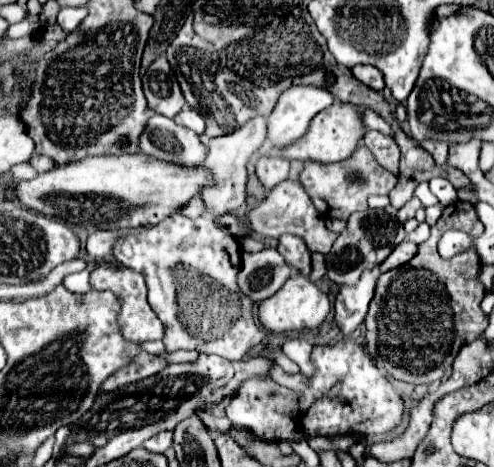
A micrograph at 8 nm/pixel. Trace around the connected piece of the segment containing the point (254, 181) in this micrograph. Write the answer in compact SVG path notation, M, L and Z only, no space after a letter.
M248 175L248 187L246 187L246 193L248 193L248 195L252 195L252 197L256 199L256 203L264 201L266 191L262 189L262 183L258 181L258 177L256 177L256 175Z

